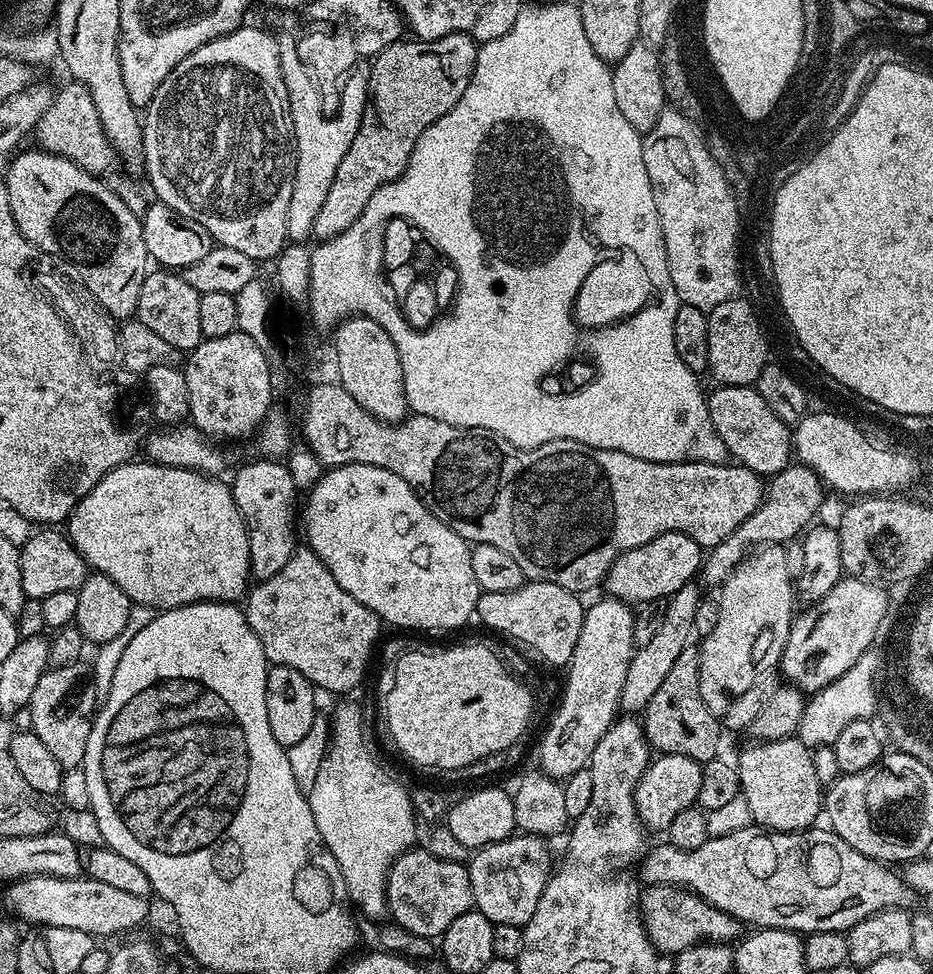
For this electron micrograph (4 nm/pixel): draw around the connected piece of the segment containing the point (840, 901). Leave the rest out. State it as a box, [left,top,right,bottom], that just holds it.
[640,826,913,932]

